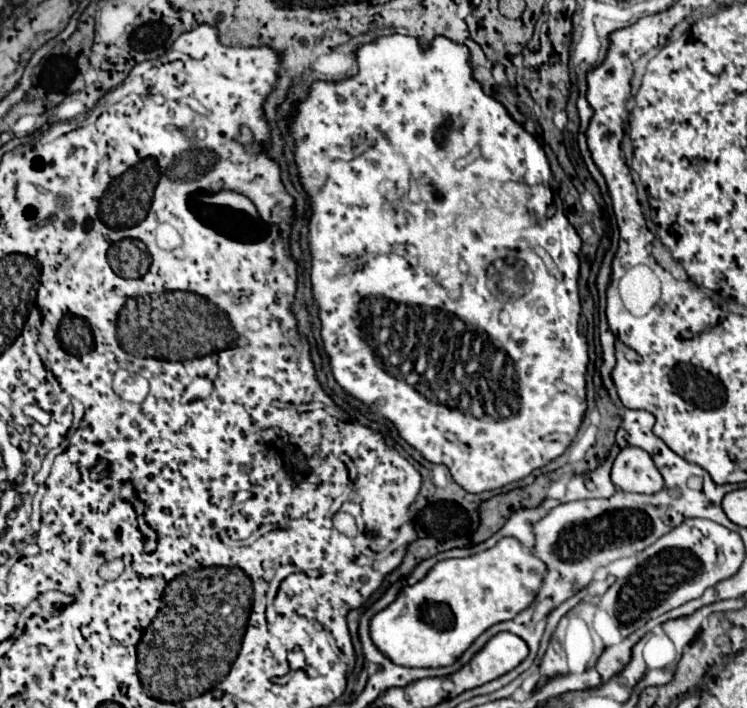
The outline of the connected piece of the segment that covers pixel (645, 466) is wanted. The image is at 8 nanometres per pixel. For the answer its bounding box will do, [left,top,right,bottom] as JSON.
[612,447,664,495]

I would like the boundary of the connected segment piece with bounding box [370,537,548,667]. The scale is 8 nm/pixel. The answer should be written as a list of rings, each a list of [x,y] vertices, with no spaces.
[[[504,537],[504,539],[500,539],[492,549],[486,549],[486,551],[476,553],[476,555],[472,555],[472,557],[440,561],[440,563],[436,563],[436,565],[432,567],[432,571],[430,571],[422,581],[418,581],[414,587],[404,587],[392,605],[388,605],[384,611],[380,611],[378,615],[372,617],[372,621],[370,621],[372,641],[374,641],[374,645],[376,645],[390,661],[394,661],[396,665],[404,665],[404,667],[448,667],[448,665],[452,665],[488,627],[496,625],[496,623],[502,623],[502,621],[508,621],[508,619],[514,619],[520,611],[528,609],[528,607],[534,603],[534,599],[536,599],[536,595],[538,595],[538,591],[540,591],[540,587],[542,587],[542,581],[544,581],[544,575],[546,575],[546,573],[548,573],[548,567],[544,565],[544,561],[540,561],[538,557],[534,557],[528,549],[524,549],[524,545],[522,545],[518,539],[512,539],[512,537]]]

